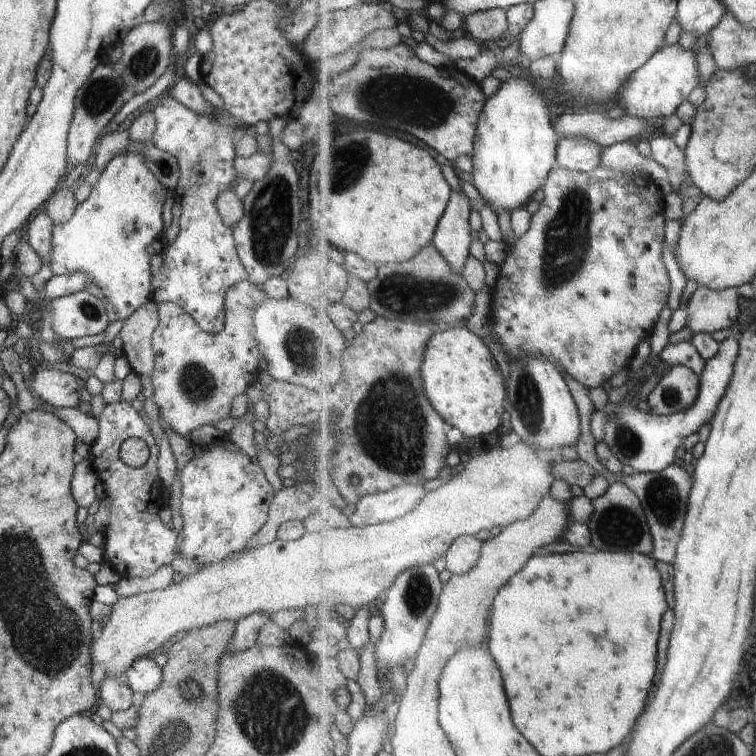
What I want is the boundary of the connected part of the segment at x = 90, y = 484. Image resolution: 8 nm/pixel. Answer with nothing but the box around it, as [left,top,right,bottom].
[71,460,99,508]

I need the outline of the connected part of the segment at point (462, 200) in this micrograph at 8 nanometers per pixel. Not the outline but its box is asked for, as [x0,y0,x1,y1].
[434,191,474,272]

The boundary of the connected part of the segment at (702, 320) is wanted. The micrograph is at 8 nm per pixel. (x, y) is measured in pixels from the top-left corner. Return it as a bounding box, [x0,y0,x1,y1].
[682,287,744,338]

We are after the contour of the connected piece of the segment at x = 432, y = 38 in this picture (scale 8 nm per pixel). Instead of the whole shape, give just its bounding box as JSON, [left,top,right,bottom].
[426,31,482,65]

